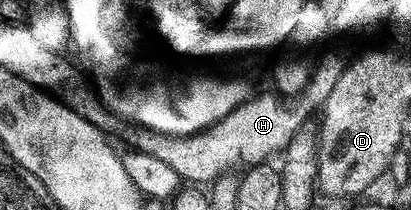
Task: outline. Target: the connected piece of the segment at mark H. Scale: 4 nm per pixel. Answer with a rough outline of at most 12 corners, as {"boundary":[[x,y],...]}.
{"boundary":[[323,53],[292,99],[254,94],[196,134],[139,129],[133,147],[211,184],[281,153],[345,65]]}

